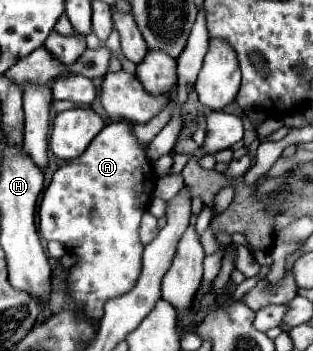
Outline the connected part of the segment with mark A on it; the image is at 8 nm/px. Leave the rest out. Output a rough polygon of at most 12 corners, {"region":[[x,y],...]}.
{"region":[[127,120],[63,164],[39,235],[91,320],[141,274],[153,162]]}

